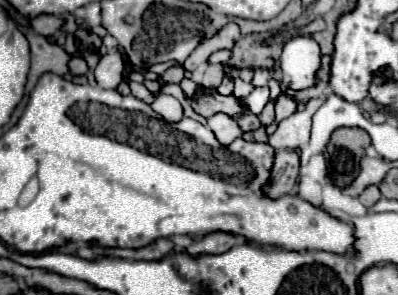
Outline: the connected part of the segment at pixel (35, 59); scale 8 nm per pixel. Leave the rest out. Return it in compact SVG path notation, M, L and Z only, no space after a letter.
M28 32L26 38L30 42L30 52L32 52L32 66L30 66L30 74L28 74L26 92L30 92L30 88L34 88L34 84L38 82L38 78L44 72L56 72L58 76L68 74L66 62L70 60L70 54L66 54L64 48L48 42L44 36L34 34L34 32Z

